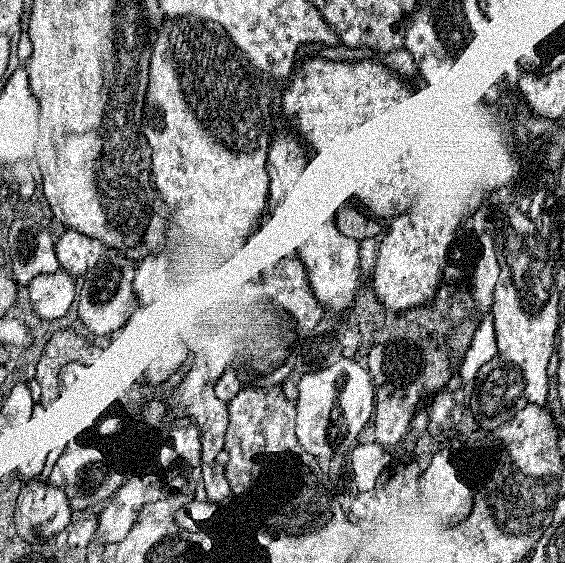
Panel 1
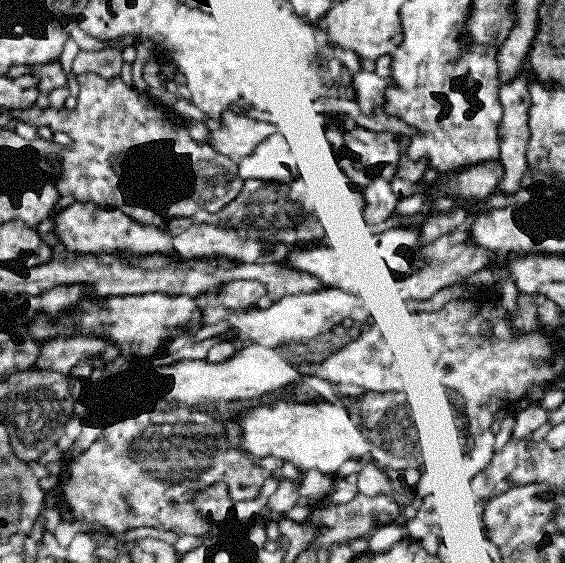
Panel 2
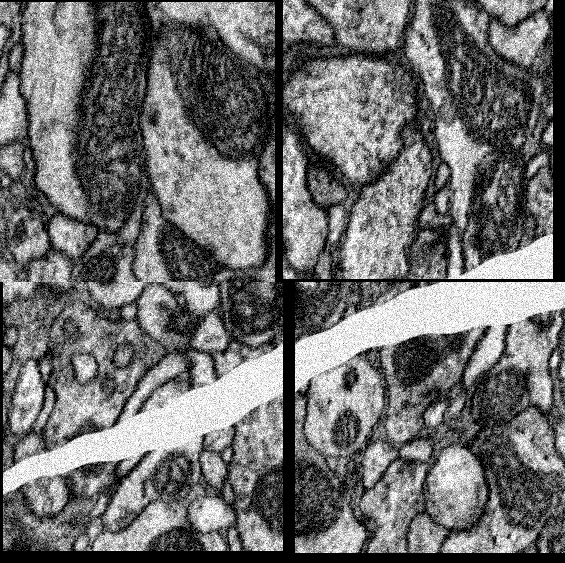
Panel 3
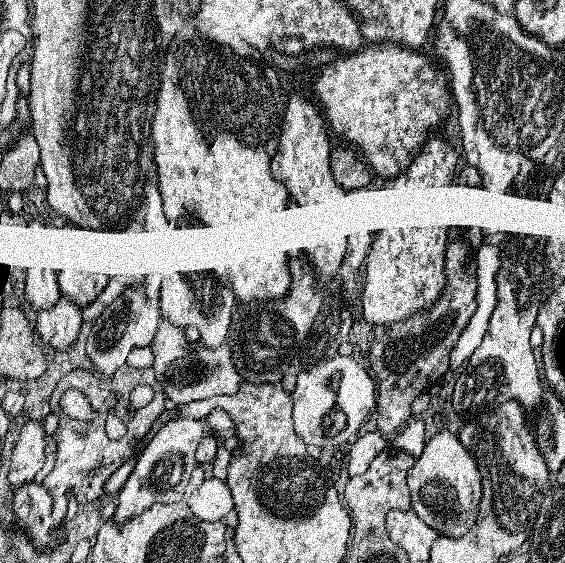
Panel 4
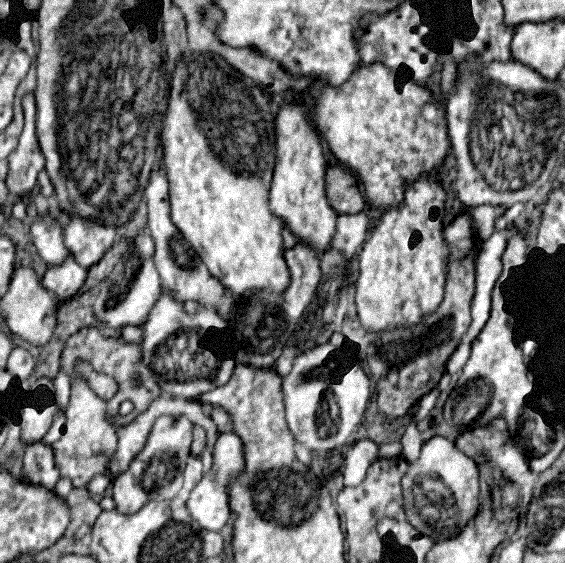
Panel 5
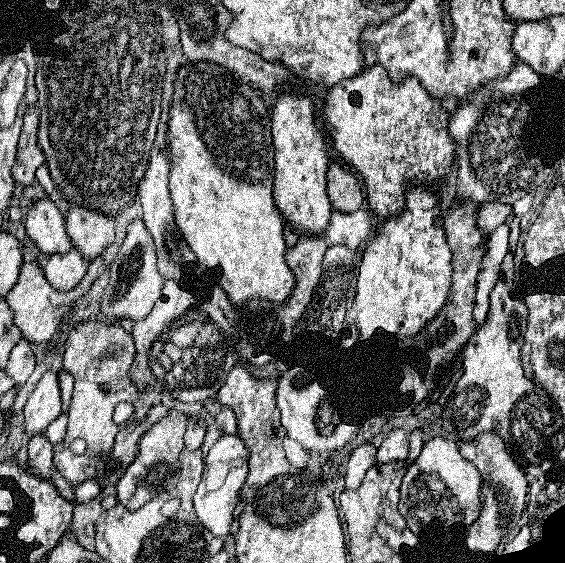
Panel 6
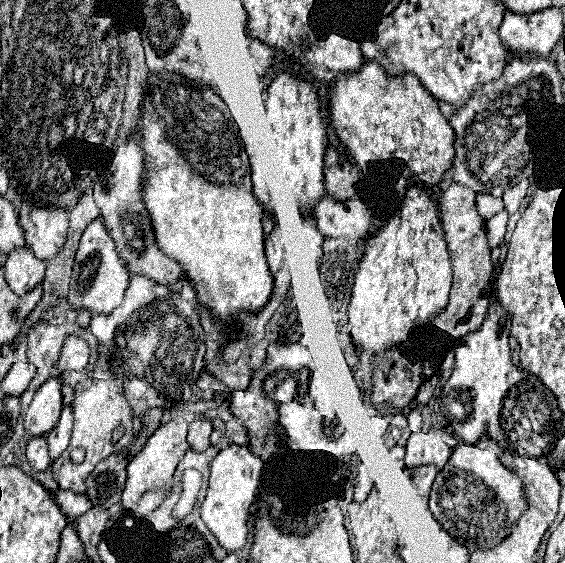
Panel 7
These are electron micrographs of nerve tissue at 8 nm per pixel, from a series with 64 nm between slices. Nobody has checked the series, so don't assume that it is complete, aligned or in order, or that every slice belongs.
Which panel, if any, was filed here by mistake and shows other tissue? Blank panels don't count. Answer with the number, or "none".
2

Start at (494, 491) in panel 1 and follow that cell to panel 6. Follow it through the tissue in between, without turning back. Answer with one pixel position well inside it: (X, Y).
(504, 491)

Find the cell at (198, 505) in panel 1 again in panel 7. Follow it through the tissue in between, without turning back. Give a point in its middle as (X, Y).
(236, 472)

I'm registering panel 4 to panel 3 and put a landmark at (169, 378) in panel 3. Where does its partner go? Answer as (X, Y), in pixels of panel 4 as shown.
(180, 419)

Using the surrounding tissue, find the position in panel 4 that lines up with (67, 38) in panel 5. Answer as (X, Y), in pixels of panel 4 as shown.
(61, 24)

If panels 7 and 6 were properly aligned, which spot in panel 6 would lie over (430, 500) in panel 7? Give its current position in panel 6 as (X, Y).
(397, 501)

